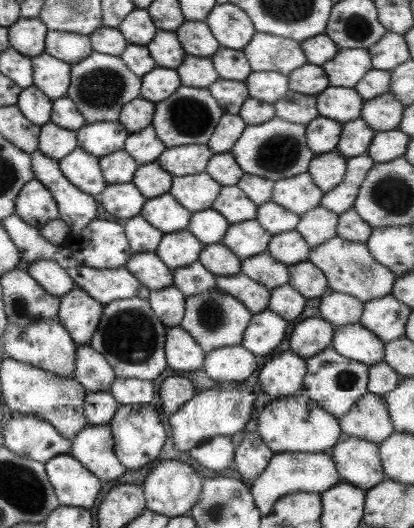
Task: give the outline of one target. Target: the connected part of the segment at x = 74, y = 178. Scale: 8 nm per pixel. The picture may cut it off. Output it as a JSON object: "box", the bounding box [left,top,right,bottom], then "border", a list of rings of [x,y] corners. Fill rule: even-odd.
{"box":[58,146,107,198],"border":[[[78,146],[58,163],[62,175],[86,194],[98,198],[99,193],[107,185],[102,177],[98,158],[84,152]]]}

